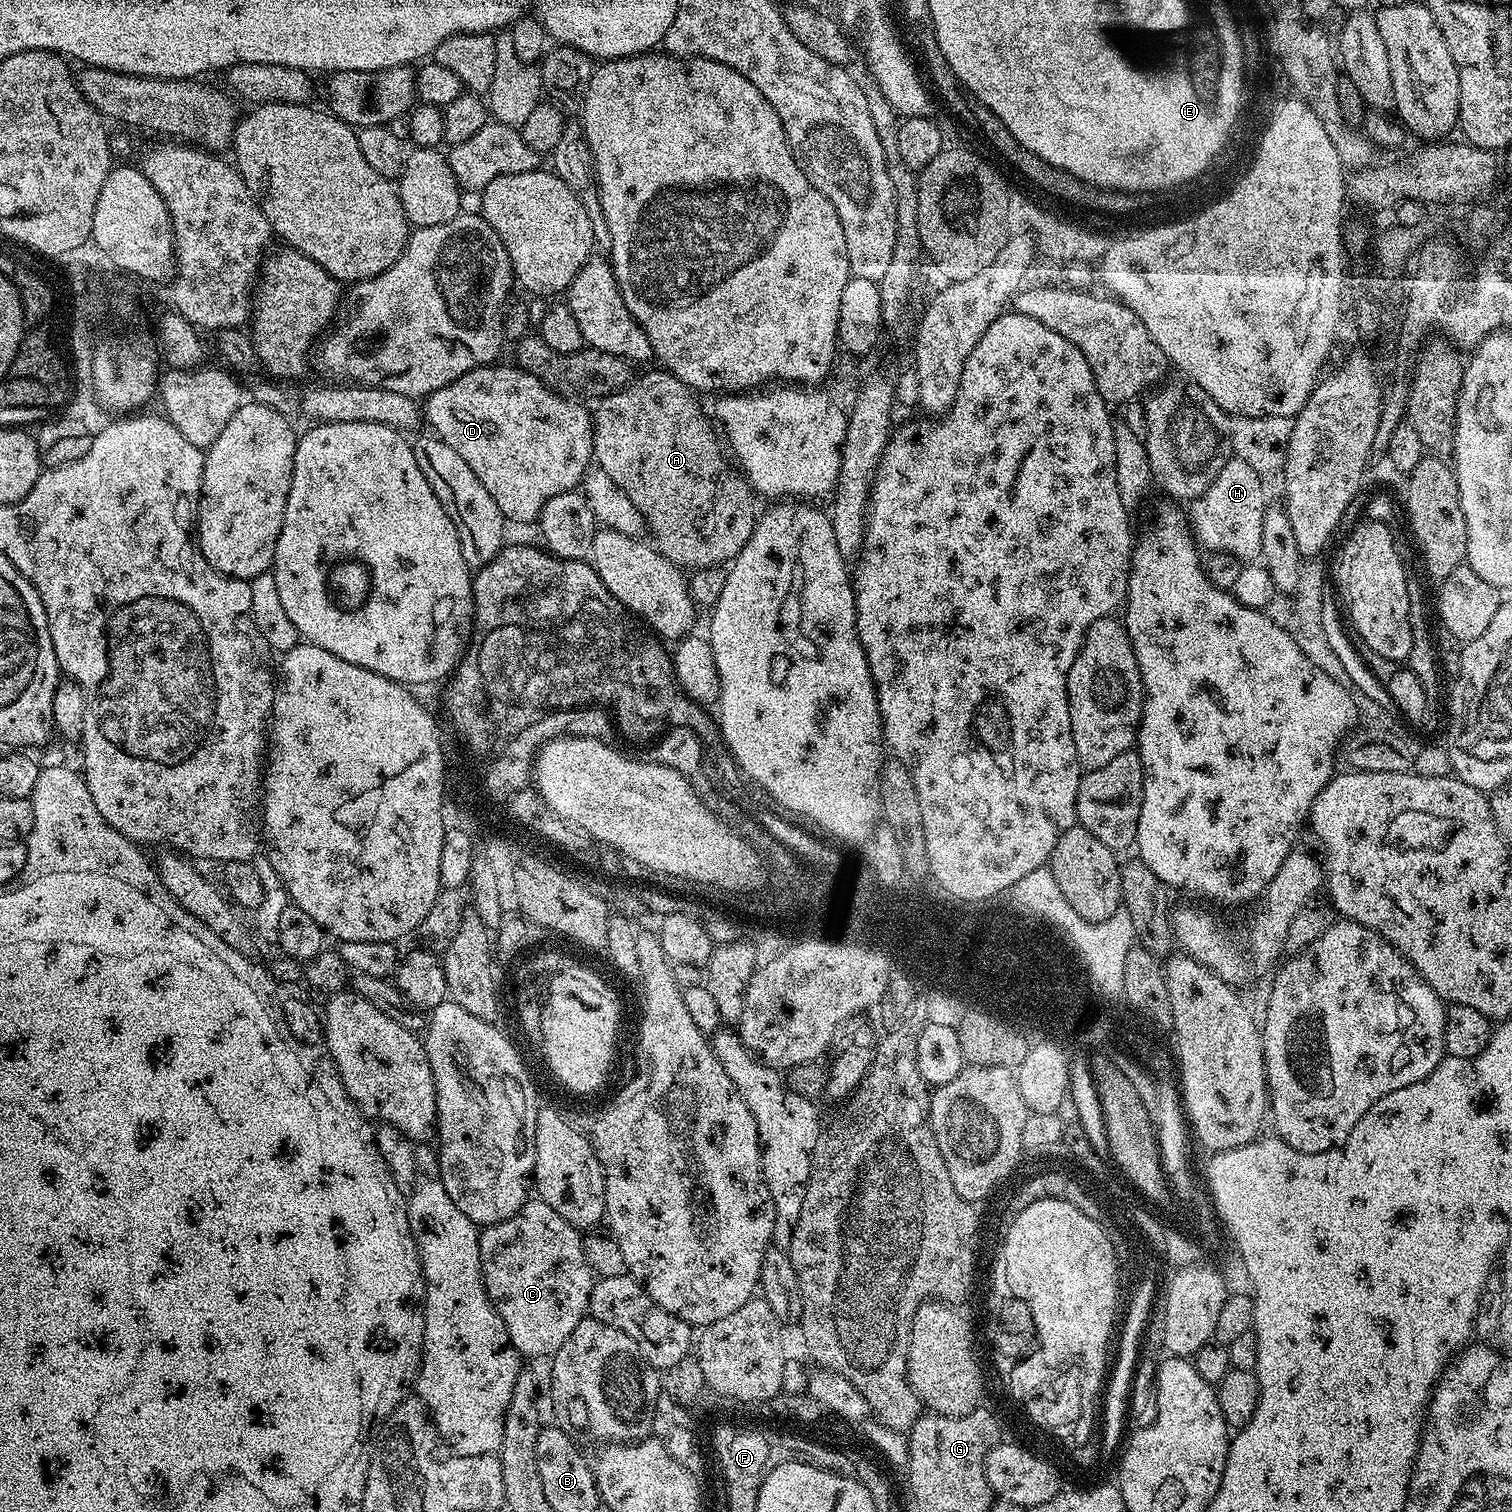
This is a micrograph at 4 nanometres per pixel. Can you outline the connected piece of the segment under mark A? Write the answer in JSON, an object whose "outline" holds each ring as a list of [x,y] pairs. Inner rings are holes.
{"outline":[[[667,370],[659,371],[648,372],[641,380],[640,377],[633,379],[632,383],[627,384],[621,392],[614,392],[610,396],[605,396],[597,403],[600,405],[597,406],[596,412],[594,408],[592,455],[599,468],[606,470],[606,474],[610,474],[610,478],[624,491],[626,498],[630,498],[630,502],[634,502],[634,506],[638,506],[647,531],[650,533],[650,536],[652,532],[653,538],[651,537],[651,539],[654,541],[655,547],[659,548],[662,555],[673,560],[675,564],[680,565],[681,569],[684,570],[697,570],[699,568],[714,568],[727,565],[736,559],[737,554],[746,546],[750,534],[756,529],[758,511],[756,512],[755,498],[757,499],[757,497],[754,495],[754,489],[748,483],[747,479],[735,467],[732,469],[728,465],[729,457],[726,455],[726,452],[726,457],[724,457],[724,452],[720,449],[720,440],[716,437],[716,432],[712,429],[708,416],[704,413],[703,406],[696,401],[698,399],[697,393],[690,390],[687,384],[683,384],[671,372]]]}

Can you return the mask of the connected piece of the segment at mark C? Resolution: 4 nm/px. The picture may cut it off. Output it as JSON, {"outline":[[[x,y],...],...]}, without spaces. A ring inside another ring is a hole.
{"outline":[[[528,1198],[512,1217],[485,1227],[480,1232],[480,1269],[484,1275],[484,1288],[488,1292],[488,1297],[492,1299],[492,1304],[498,1310],[502,1322],[506,1322],[506,1330],[510,1334],[510,1342],[520,1353],[521,1357],[545,1356],[545,1358],[551,1358],[555,1356],[557,1350],[562,1346],[562,1342],[566,1342],[566,1338],[570,1338],[570,1333],[573,1332],[574,1326],[578,1326],[578,1322],[582,1322],[589,1315],[588,1303],[592,1293],[594,1273],[586,1262],[581,1229],[570,1226],[570,1222],[566,1222],[566,1218],[562,1218],[562,1214],[558,1214],[555,1210],[550,1210],[550,1206],[546,1206],[546,1202],[542,1199]]]}

